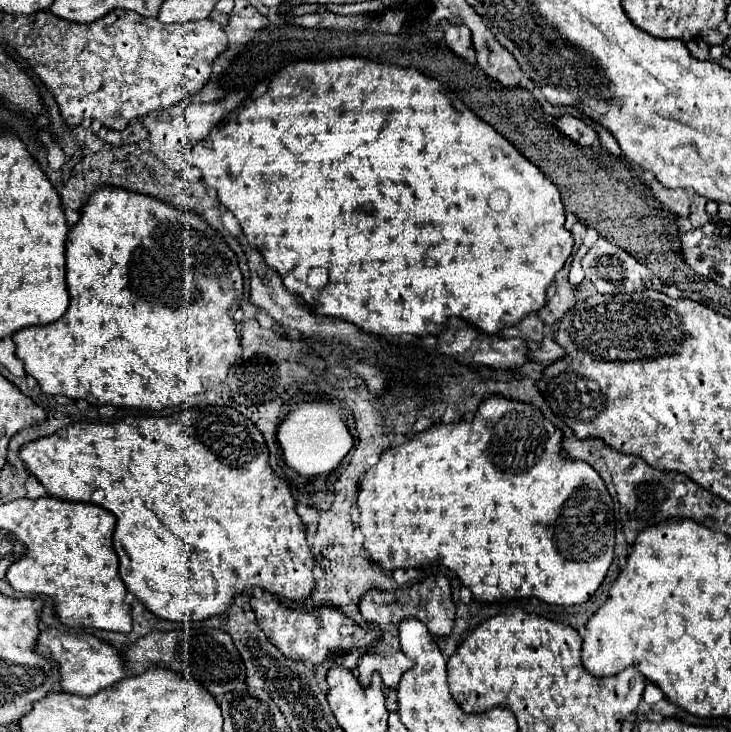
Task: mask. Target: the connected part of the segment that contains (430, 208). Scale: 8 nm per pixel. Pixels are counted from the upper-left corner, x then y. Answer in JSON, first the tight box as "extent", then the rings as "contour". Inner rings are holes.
{"extent":[192,57,572,335],"contour":[[[340,57],[326,61],[296,61],[263,79],[260,85],[232,111],[206,139],[192,147],[192,163],[202,171],[208,187],[218,191],[218,199],[238,219],[248,243],[256,247],[266,265],[282,277],[288,291],[300,295],[312,311],[350,321],[374,335],[438,335],[448,317],[462,317],[488,335],[496,335],[516,325],[528,313],[544,307],[544,295],[554,275],[572,253],[572,233],[564,227],[564,205],[558,189],[544,173],[504,139],[490,123],[478,119],[440,81],[416,69],[404,69],[368,59]]]}

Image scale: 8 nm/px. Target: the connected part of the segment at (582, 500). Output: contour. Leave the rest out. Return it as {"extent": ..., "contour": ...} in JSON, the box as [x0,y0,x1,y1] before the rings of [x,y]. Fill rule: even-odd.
{"extent":[358,393,614,605],"contour":[[[494,393],[494,395],[488,395],[488,397],[480,403],[480,407],[478,407],[478,411],[476,411],[476,415],[474,415],[472,421],[458,421],[458,423],[450,423],[450,425],[436,425],[436,427],[430,427],[430,429],[426,429],[426,431],[422,431],[422,433],[414,433],[414,435],[412,435],[404,445],[400,445],[398,449],[394,449],[394,451],[390,451],[390,449],[384,451],[382,457],[380,457],[380,461],[378,461],[372,469],[368,469],[368,471],[364,473],[364,477],[362,477],[362,481],[360,481],[358,507],[360,507],[360,529],[362,529],[362,533],[364,533],[364,547],[370,551],[372,559],[374,559],[376,563],[382,565],[382,569],[388,569],[388,571],[394,571],[396,567],[400,567],[400,569],[410,569],[410,567],[418,567],[418,565],[424,565],[424,563],[430,563],[430,561],[440,561],[444,567],[452,569],[452,571],[458,575],[458,579],[462,581],[462,585],[468,587],[468,589],[472,591],[472,595],[474,595],[476,601],[484,601],[484,603],[494,603],[494,601],[500,601],[500,599],[506,599],[506,597],[532,597],[532,595],[538,597],[538,599],[542,599],[542,601],[546,601],[546,603],[554,603],[554,605],[578,605],[578,603],[584,603],[584,601],[588,601],[588,599],[594,595],[594,591],[600,587],[600,583],[602,583],[602,579],[604,579],[604,575],[606,575],[610,563],[612,563],[612,557],[614,557],[614,511],[612,511],[612,497],[610,497],[610,493],[608,493],[604,481],[600,479],[600,475],[594,471],[594,467],[588,467],[588,463],[580,463],[580,461],[574,461],[574,459],[564,459],[564,455],[562,455],[562,451],[560,451],[560,429],[558,429],[556,425],[552,425],[552,423],[542,415],[542,411],[540,411],[538,407],[534,407],[534,405],[530,405],[530,403],[524,403],[524,401],[516,401],[516,399],[504,397],[504,395],[496,395],[496,393]]]}

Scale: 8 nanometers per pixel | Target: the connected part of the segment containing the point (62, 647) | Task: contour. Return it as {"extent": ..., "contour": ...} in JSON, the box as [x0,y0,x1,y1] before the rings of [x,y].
{"extent":[36,629,126,697],"contour":[[[44,629],[38,637],[36,651],[42,657],[58,661],[60,673],[62,673],[62,681],[60,681],[62,691],[88,697],[88,695],[98,693],[100,689],[112,687],[116,681],[126,677],[126,659],[122,651],[118,651],[110,643],[90,633],[68,633],[68,631],[60,633],[58,629]]]}

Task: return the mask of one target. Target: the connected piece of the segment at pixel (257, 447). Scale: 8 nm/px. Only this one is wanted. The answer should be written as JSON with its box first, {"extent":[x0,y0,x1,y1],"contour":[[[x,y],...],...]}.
{"extent":[20,405,314,622],"contour":[[[200,405],[190,407],[188,411],[182,411],[176,419],[168,417],[128,417],[122,421],[80,421],[76,425],[64,427],[56,431],[54,435],[48,435],[44,439],[36,439],[36,443],[26,443],[20,447],[20,459],[24,461],[26,469],[46,487],[48,495],[60,497],[66,501],[82,501],[82,503],[94,503],[100,507],[106,507],[110,513],[116,515],[116,533],[114,533],[114,551],[120,561],[120,577],[130,593],[134,593],[144,605],[148,605],[154,615],[174,622],[202,621],[212,615],[224,613],[236,593],[242,593],[250,587],[262,587],[274,595],[286,597],[286,599],[306,599],[310,591],[314,589],[314,557],[306,545],[304,525],[296,513],[296,501],[292,495],[290,485],[278,477],[272,467],[268,465],[268,449],[262,433],[256,429],[256,425],[240,415],[232,407],[212,407],[212,405]]]}

